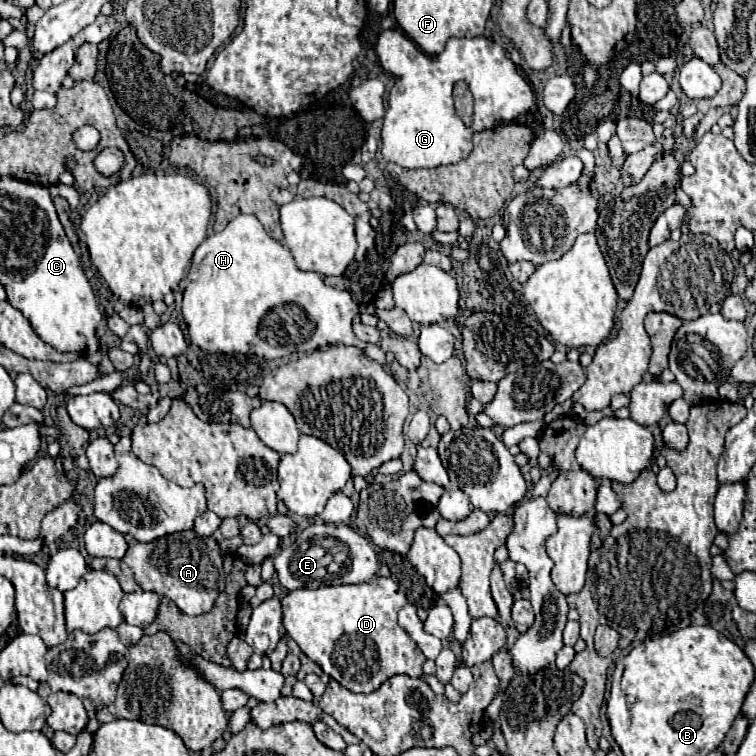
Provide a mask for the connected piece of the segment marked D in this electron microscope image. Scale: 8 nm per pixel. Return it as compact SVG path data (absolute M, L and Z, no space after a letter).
M377 576L363 584L325 586L317 590L301 588L287 592L281 604L283 604L283 626L287 634L299 644L299 648L313 662L317 662L323 668L325 674L335 678L341 686L345 686L351 692L369 694L397 674L407 674L411 678L419 678L423 674L421 670L421 666L425 664L423 652L397 624L397 612L407 604L407 594L401 590L395 578Z

